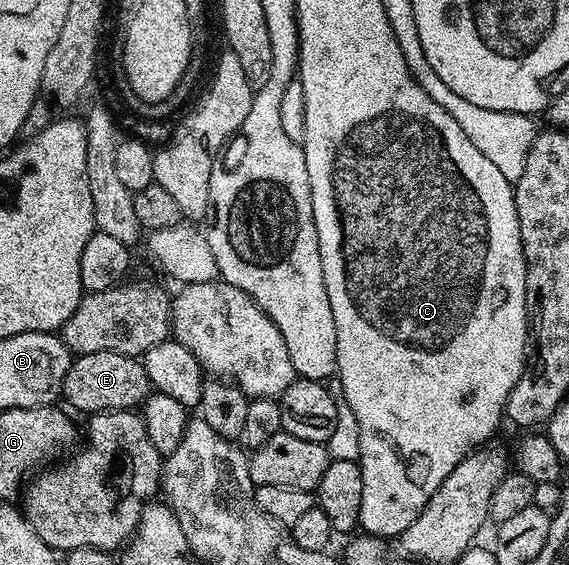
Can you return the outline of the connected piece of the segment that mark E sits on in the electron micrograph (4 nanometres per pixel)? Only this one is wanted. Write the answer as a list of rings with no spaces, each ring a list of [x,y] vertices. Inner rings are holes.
[[[96,351],[75,356],[62,384],[62,397],[67,401],[65,404],[85,415],[111,413],[114,409],[137,410],[151,392],[152,386],[141,360],[116,351]]]

